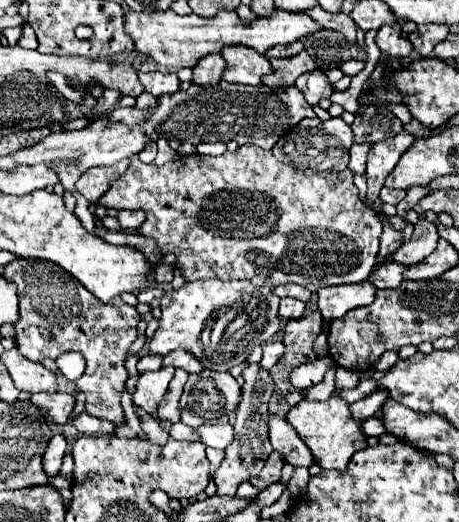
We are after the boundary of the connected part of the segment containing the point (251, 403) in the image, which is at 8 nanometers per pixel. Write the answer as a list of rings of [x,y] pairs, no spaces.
[[[250,364],[242,372],[244,386],[242,386],[242,400],[236,410],[236,424],[234,424],[234,440],[226,448],[226,456],[220,464],[220,468],[214,474],[216,482],[216,494],[220,496],[234,496],[240,482],[246,482],[248,478],[260,474],[268,454],[272,452],[272,444],[268,438],[268,402],[270,394],[274,390],[274,382],[268,370],[260,370],[258,364]]]

